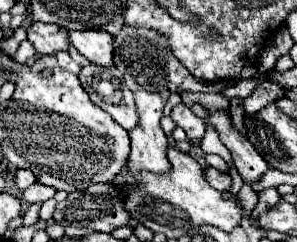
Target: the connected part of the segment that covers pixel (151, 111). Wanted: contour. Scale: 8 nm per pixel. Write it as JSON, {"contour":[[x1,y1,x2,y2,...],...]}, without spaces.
{"contour":[[126,24,114,36,114,66,120,68,120,72,124,74,124,82,132,90,132,94,136,98,136,106,138,106,138,126,128,132,128,136,132,140,132,152,128,158,128,168,134,176,140,170,164,174,164,172,170,172,170,168,172,168,168,164,168,158,166,158,168,140,166,140,164,130,160,128,162,110,164,110,164,104,166,104,170,94,180,92,180,90,216,94,228,86,234,86,246,78,252,78,258,72,254,68,246,68,246,70,242,70,242,76,238,80,212,82,212,84,200,82,200,80,192,78,190,72,178,62,178,58,172,54,172,50,168,46,168,40,162,34,158,34,156,30,136,28,136,26,126,26]]}

